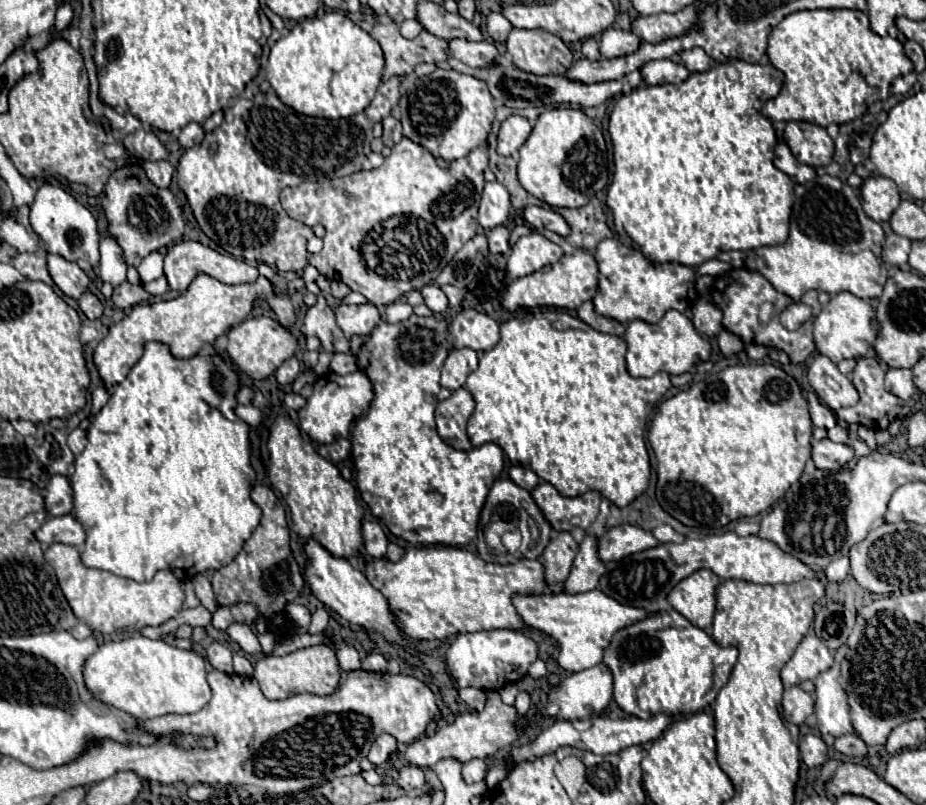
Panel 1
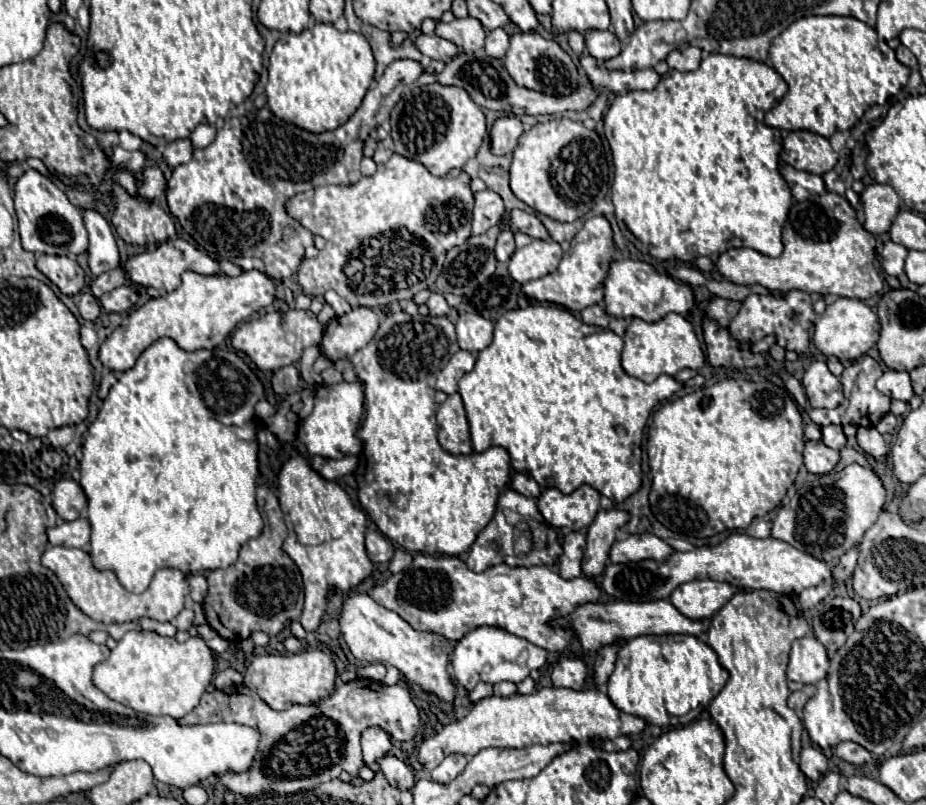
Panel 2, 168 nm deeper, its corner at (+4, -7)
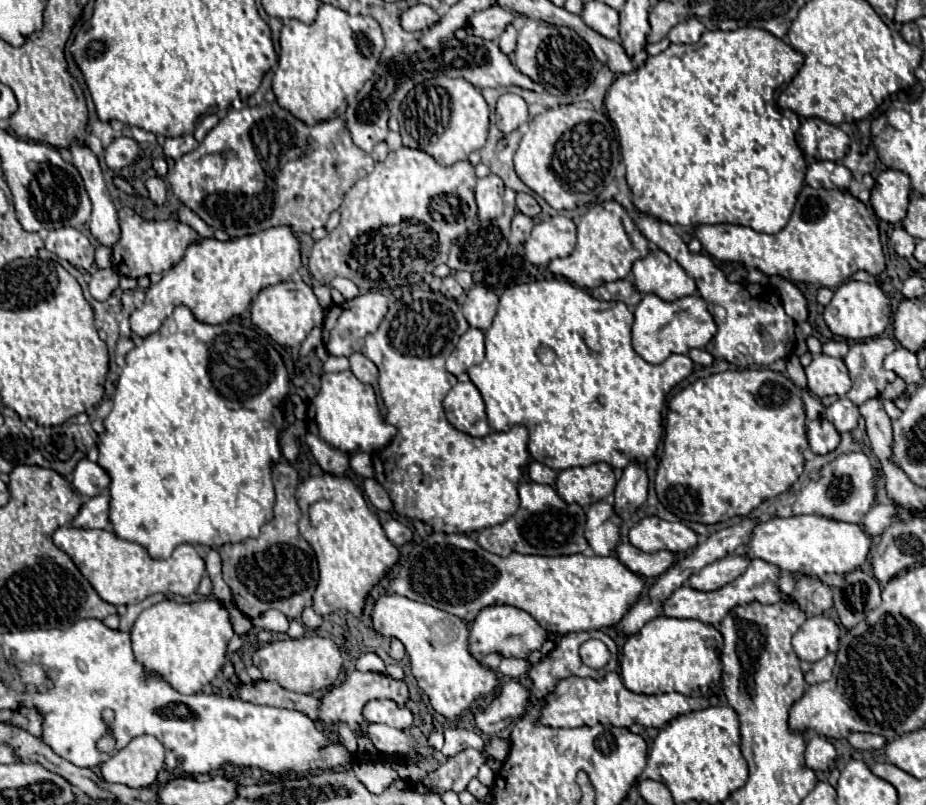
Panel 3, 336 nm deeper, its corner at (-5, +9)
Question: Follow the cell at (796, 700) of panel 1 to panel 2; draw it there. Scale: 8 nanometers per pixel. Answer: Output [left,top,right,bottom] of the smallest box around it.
[789,684,815,712]

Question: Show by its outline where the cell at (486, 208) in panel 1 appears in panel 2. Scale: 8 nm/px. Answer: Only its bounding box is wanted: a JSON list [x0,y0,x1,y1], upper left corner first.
[473,190,505,234]

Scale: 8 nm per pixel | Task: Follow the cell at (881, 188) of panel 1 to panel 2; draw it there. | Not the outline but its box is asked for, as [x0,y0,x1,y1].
[861,184,899,234]

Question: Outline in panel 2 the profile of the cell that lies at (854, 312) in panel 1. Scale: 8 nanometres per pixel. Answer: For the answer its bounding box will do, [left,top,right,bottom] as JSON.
[813,298,881,362]

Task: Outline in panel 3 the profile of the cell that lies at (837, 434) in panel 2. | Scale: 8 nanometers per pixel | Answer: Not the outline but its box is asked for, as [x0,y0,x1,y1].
[826,398,858,434]

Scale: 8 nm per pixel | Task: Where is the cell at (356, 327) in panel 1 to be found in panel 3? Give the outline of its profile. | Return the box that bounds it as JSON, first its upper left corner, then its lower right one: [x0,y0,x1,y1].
[322,292,388,356]

